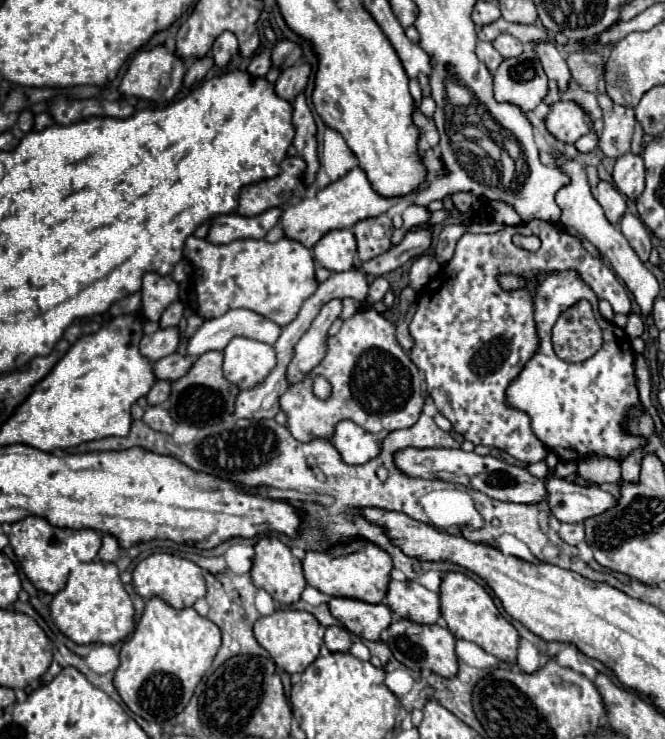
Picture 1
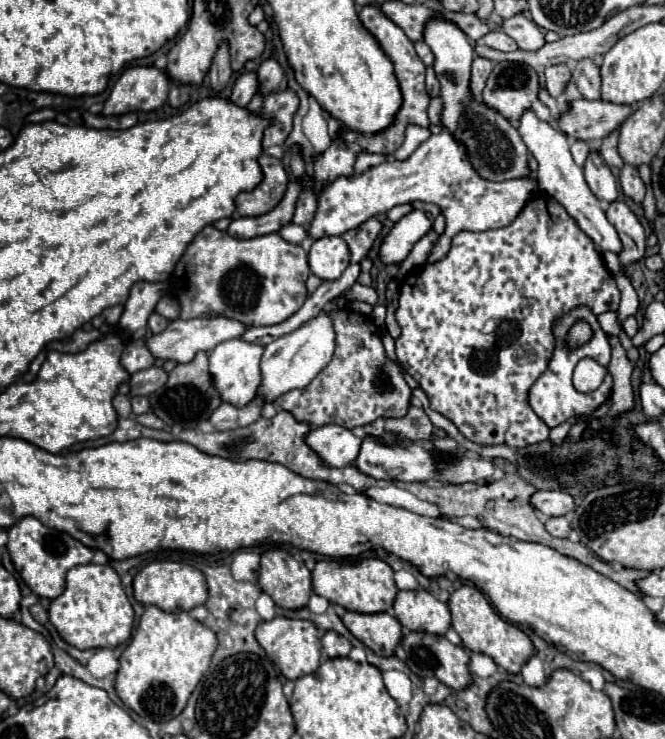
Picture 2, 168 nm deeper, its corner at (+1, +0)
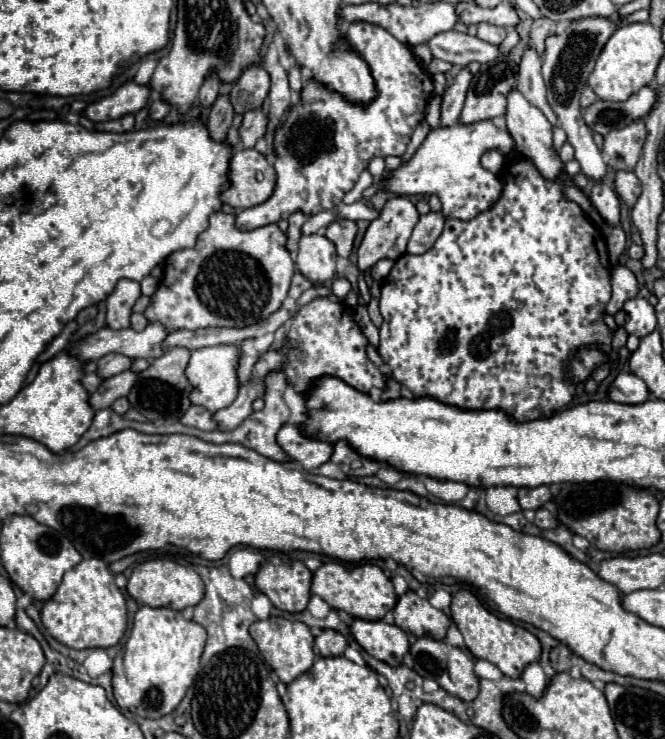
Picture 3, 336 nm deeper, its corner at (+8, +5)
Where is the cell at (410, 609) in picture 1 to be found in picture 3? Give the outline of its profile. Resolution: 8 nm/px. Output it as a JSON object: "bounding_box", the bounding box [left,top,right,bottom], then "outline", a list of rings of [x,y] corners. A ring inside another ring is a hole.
{"bounding_box":[392,590,450,640],"outline":[[[414,590],[402,594],[392,610],[394,624],[414,636],[432,636],[444,640],[450,626],[450,618],[434,608],[426,598],[420,598]]]}

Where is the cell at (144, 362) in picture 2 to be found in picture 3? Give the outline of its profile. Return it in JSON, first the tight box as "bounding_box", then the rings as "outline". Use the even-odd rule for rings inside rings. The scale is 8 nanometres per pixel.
{"bounding_box":[98,354,132,378],"outline":[[[106,354],[98,360],[98,374],[102,378],[110,378],[110,376],[116,376],[124,370],[128,370],[132,366],[132,360],[128,356],[122,356],[122,354]]]}

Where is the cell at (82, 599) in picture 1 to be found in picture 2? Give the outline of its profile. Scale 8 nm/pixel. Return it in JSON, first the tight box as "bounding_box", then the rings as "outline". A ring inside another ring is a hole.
{"bounding_box":[49,565,133,649],"outline":[[[79,565],[67,573],[63,595],[51,601],[49,621],[63,641],[77,649],[115,649],[125,643],[133,631],[133,607],[123,591],[119,575],[109,565]]]}

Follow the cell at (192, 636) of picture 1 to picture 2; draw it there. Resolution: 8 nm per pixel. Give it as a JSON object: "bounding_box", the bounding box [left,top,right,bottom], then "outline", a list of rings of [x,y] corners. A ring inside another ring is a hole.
{"bounding_box":[115,605,217,721],"outline":[[[147,605],[141,621],[119,659],[115,689],[125,707],[133,709],[141,719],[169,721],[177,717],[201,677],[207,673],[211,655],[217,649],[215,633],[189,617],[187,611],[161,611]]]}

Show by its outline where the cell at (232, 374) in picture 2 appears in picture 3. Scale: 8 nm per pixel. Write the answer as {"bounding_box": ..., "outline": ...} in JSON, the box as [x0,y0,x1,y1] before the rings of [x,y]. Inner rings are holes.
{"bounding_box":[186,344,240,412],"outline":[[[220,344],[220,346],[206,346],[192,352],[190,364],[186,368],[186,376],[194,386],[190,400],[198,406],[216,412],[220,408],[230,406],[238,396],[238,364],[240,364],[240,348],[234,344]]]}

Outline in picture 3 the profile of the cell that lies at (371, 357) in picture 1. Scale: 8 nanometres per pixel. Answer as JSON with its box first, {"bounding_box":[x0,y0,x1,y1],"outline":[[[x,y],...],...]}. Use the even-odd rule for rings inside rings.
{"bounding_box":[284,298,386,398],"outline":[[[314,298],[310,304],[302,306],[290,322],[288,332],[288,364],[284,368],[288,384],[294,386],[296,394],[306,398],[310,386],[322,376],[334,376],[368,394],[372,388],[386,390],[386,374],[368,360],[366,354],[368,340],[362,328],[356,324],[352,308],[334,302],[330,298]]]}

